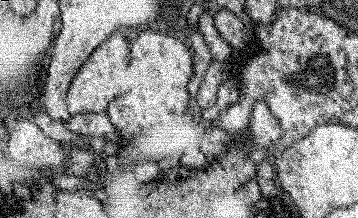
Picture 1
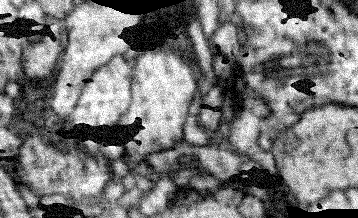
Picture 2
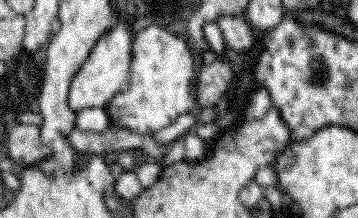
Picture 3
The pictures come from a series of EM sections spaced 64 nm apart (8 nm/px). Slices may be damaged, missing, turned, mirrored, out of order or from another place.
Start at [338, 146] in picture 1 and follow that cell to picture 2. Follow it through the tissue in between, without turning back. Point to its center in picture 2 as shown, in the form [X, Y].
[335, 148]

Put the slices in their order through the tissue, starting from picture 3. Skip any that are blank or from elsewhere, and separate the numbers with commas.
3, 1, 2

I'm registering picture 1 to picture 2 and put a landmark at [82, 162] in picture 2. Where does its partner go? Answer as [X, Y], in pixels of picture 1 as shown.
[78, 146]

